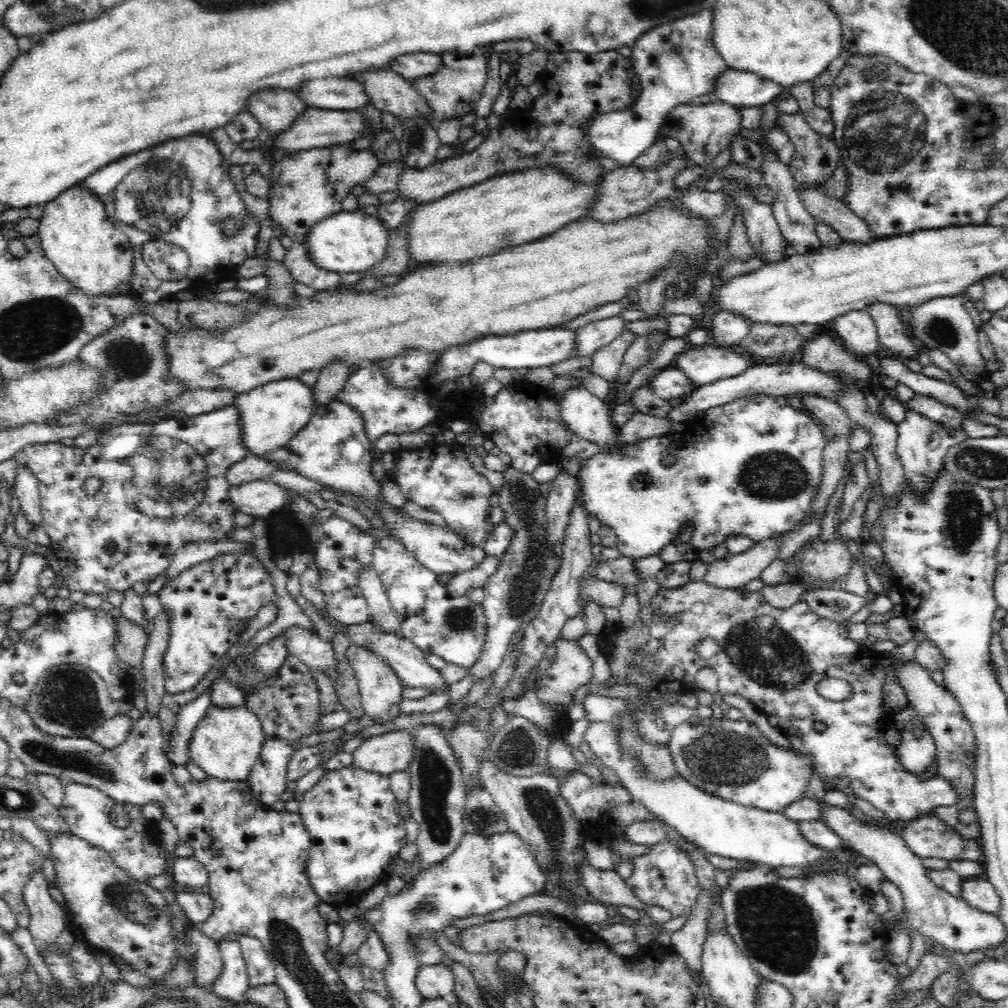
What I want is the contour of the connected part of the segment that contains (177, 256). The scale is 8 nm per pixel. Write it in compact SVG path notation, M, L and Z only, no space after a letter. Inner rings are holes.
M164 239L143 242L140 253L144 262L160 280L179 280L189 267L189 258L184 249Z

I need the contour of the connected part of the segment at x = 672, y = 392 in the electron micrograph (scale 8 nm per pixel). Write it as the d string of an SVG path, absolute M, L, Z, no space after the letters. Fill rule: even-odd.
M672 365L653 375L648 385L658 398L666 401L692 394L699 387L691 384L690 377L686 377L682 369Z

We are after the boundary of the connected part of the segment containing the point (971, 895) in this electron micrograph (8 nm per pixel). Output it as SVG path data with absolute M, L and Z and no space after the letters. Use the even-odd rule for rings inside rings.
M984 873L961 877L960 896L970 906L984 913L996 914L1001 904L993 884L990 884Z

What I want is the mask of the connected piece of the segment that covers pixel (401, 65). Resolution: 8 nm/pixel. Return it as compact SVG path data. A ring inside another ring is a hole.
M430 53L404 54L391 62L389 69L411 81L434 74L440 70L442 59Z

